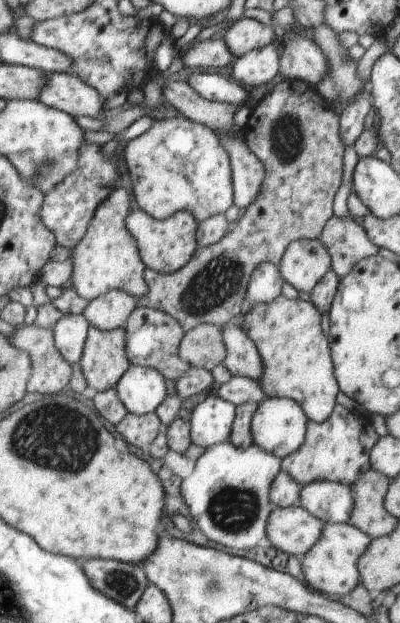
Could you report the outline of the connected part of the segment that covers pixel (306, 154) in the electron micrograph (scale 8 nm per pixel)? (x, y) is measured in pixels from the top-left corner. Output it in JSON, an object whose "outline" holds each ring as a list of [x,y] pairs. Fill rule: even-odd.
{"outline":[[[283,80],[262,97],[249,111],[249,118],[242,128],[243,139],[260,159],[264,159],[264,185],[262,193],[251,205],[246,206],[232,229],[228,230],[215,244],[196,248],[190,261],[179,270],[160,273],[146,269],[144,279],[148,291],[136,299],[136,307],[152,308],[174,317],[182,325],[183,333],[199,324],[220,327],[238,317],[245,296],[246,286],[252,270],[267,261],[278,265],[284,250],[291,241],[318,238],[322,227],[332,216],[332,199],[340,183],[342,171],[342,137],[338,117],[330,111],[324,99],[318,97],[314,87],[300,80]]]}

